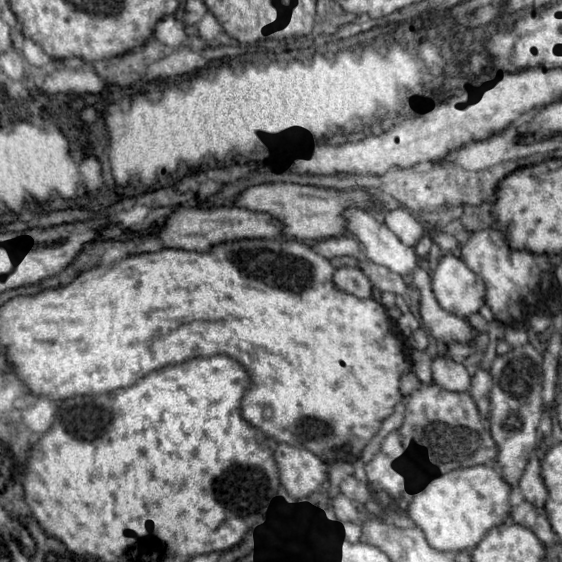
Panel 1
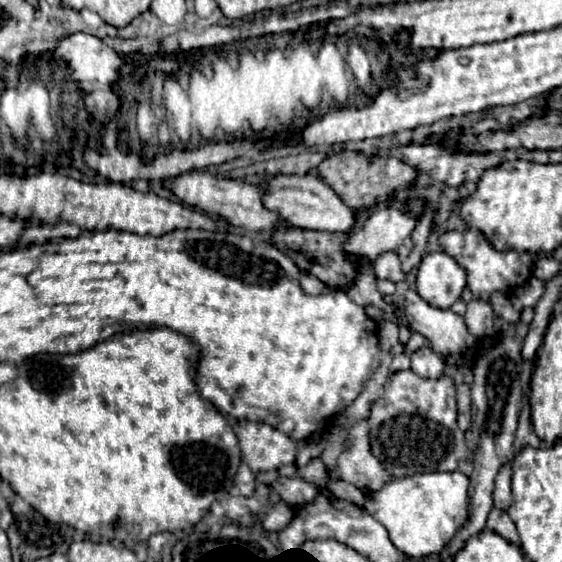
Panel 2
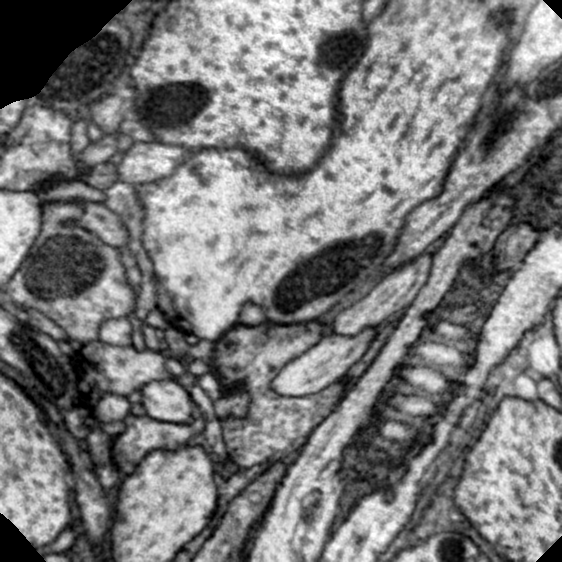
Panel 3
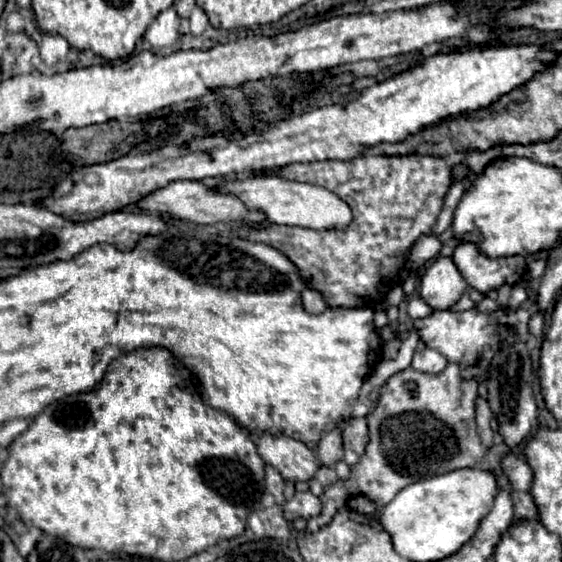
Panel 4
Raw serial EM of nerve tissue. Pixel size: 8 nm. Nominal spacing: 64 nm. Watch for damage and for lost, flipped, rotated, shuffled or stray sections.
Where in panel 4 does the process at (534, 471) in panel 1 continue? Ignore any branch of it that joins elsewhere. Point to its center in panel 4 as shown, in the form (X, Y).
(520, 473)

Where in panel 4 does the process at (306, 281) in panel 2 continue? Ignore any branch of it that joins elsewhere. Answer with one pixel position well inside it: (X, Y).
(314, 304)

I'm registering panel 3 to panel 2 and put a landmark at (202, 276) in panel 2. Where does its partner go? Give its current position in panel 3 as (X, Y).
(324, 248)

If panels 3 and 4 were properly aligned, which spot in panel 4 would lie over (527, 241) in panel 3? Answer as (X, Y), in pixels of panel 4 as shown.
(86, 135)

